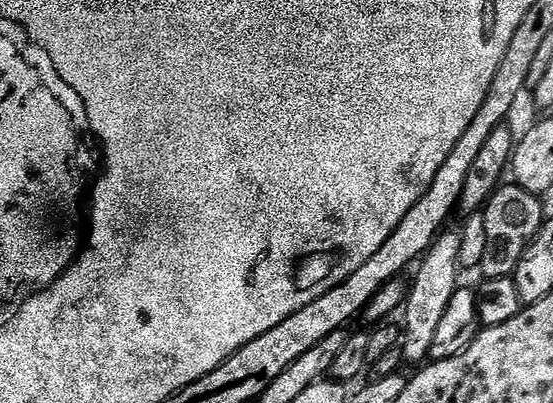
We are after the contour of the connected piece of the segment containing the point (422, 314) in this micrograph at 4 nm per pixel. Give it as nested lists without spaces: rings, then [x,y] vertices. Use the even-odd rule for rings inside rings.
[[[442,231],[437,240],[422,256],[406,293],[406,301],[403,305],[405,312],[405,332],[401,336],[402,361],[406,364],[422,365],[429,357],[432,339],[435,338],[436,327],[443,318],[447,305],[451,302],[453,293],[457,292],[460,285],[459,274],[461,267],[458,262],[461,235],[458,231]]]

